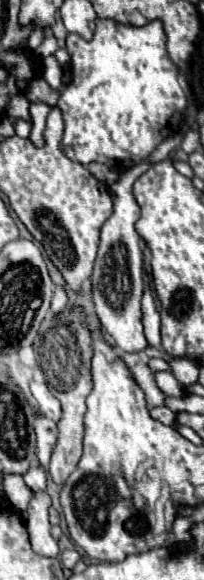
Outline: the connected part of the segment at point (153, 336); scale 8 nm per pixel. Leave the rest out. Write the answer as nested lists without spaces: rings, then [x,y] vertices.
[[[142,270],[144,276],[144,294],[142,294],[142,324],[144,324],[144,334],[146,340],[154,346],[160,348],[160,316],[158,310],[154,306],[154,298],[152,298],[152,290],[150,290],[150,278]]]

